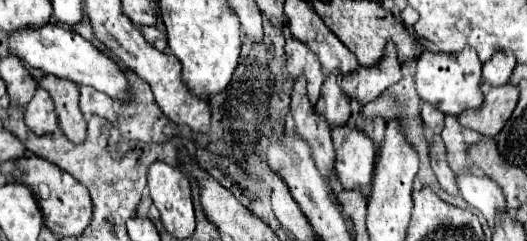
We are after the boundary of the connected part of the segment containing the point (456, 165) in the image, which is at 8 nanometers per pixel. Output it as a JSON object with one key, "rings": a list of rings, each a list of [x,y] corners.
{"rings":[[[448,114],[446,116],[446,126],[442,130],[442,140],[446,144],[446,156],[448,156],[448,164],[454,172],[464,172],[472,168],[472,164],[468,162],[468,144],[476,144],[480,140],[480,134],[460,126],[458,116]]]}

